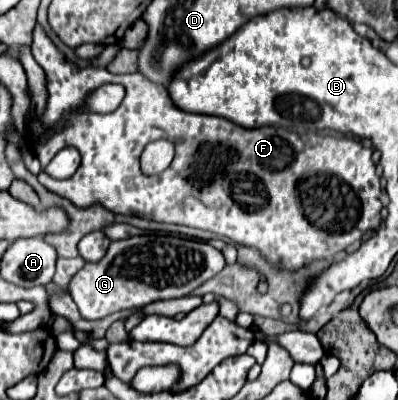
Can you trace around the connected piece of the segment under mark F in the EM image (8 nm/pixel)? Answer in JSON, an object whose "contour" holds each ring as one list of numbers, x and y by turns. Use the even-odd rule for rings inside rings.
{"contour":[[35,26,33,34,33,58,47,74,49,104,41,118,31,118,29,136,37,138,37,128,49,128,61,119,66,119,66,126,55,136,47,140,37,152,41,166,45,168,49,160,65,146,75,146,81,152,81,166,71,178,58,180,47,176,45,172,38,175,41,184,51,192,69,198,77,206,91,206,93,202,103,204,105,208,115,210,115,214,137,214,157,222,173,222,199,230,213,232,217,236,229,238,235,244,251,246,261,252,261,256,277,270,301,270,313,260,331,260,337,252,355,248,363,234,373,234,381,224,381,184,371,158,373,150,365,148,355,138,335,138,321,134,297,134,279,126,261,126,261,128,243,128,219,116,191,114,173,104,169,92,161,84,149,82,141,74,111,74,107,64,119,52,119,44,107,46,97,56,97,68,77,68,69,64,65,56,53,46,45,32],[103,82,123,84,127,94,121,106,113,114,89,114,79,116,73,110,81,100,101,86],[167,138,175,144,175,158,171,166,157,174,145,176,139,168,139,156,147,142]]}

